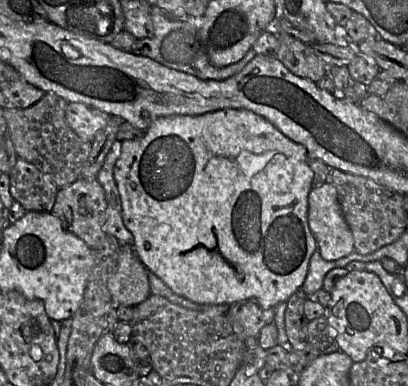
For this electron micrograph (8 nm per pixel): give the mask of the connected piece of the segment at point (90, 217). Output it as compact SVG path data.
M79 178L74 183L60 188L52 213L61 220L63 228L82 239L91 249L103 241L107 201L102 185L97 179Z

